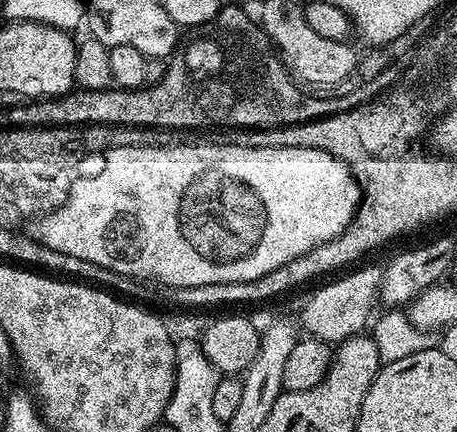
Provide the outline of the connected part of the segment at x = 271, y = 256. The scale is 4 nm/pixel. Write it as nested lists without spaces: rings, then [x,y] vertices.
[[[185,141],[177,143],[174,147],[119,147],[118,149],[110,149],[106,152],[106,159],[108,159],[108,161],[106,160],[101,171],[96,173],[96,175],[88,178],[81,177],[76,180],[72,188],[69,189],[68,199],[61,207],[57,208],[56,211],[39,216],[39,218],[31,224],[31,226],[33,225],[32,231],[30,230],[31,238],[39,243],[40,246],[50,248],[51,251],[57,251],[70,257],[78,257],[82,261],[90,261],[94,265],[98,265],[101,272],[108,273],[108,271],[113,271],[111,273],[113,276],[127,277],[129,280],[131,280],[130,278],[153,279],[156,283],[165,283],[166,286],[172,287],[171,289],[197,287],[198,285],[210,285],[211,283],[245,283],[246,281],[254,281],[258,277],[266,277],[266,273],[274,273],[274,269],[286,265],[286,261],[294,261],[294,257],[302,257],[302,253],[310,253],[310,251],[316,247],[323,247],[329,243],[331,239],[337,239],[344,231],[347,231],[348,228],[352,226],[352,220],[355,218],[355,208],[357,208],[362,199],[361,186],[357,183],[352,168],[338,157],[334,157],[330,153],[319,151],[318,149],[302,149],[301,147],[258,149],[257,147],[247,147],[246,145],[226,145],[219,141],[213,141],[213,143],[191,143],[191,141]]]

